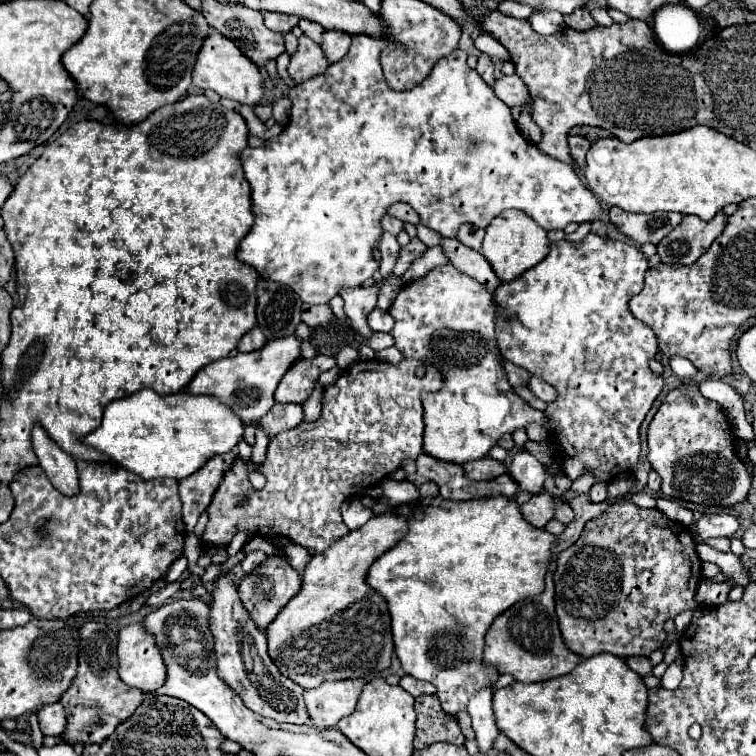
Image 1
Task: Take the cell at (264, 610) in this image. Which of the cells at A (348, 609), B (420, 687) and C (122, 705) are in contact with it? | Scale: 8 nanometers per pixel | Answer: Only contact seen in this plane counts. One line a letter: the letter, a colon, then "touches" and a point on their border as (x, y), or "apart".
A: touches (285, 604)
B: apart
C: apart

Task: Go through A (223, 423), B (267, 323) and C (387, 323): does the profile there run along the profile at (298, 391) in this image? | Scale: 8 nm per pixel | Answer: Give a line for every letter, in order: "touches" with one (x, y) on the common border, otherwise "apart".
A: apart
B: apart
C: apart

